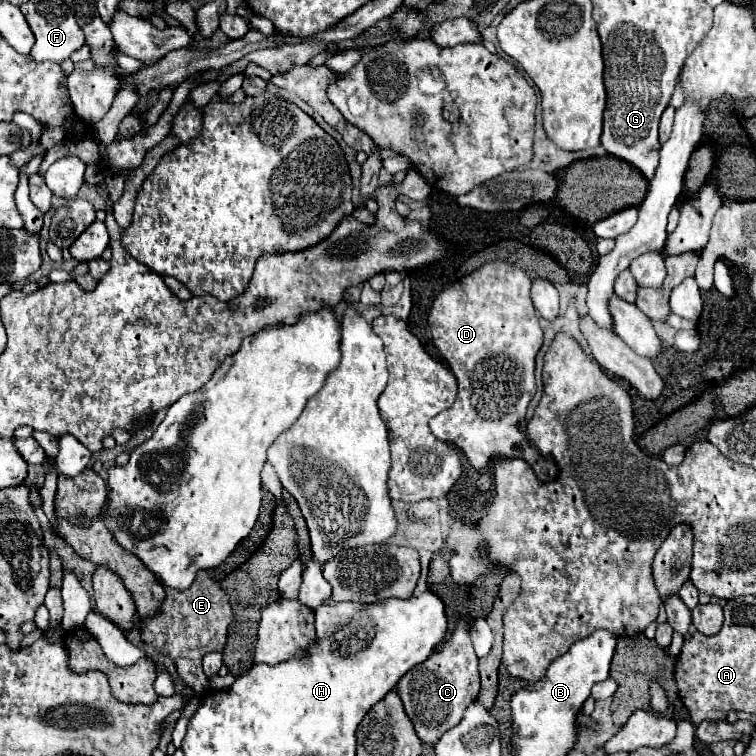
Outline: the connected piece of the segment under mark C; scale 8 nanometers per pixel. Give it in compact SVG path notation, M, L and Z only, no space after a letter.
M459 624L451 638L439 646L431 658L423 662L423 666L415 666L415 670L409 670L399 680L397 692L421 742L433 746L441 734L457 726L463 720L467 706L475 702L479 694L477 656L469 638L469 628L465 624Z

